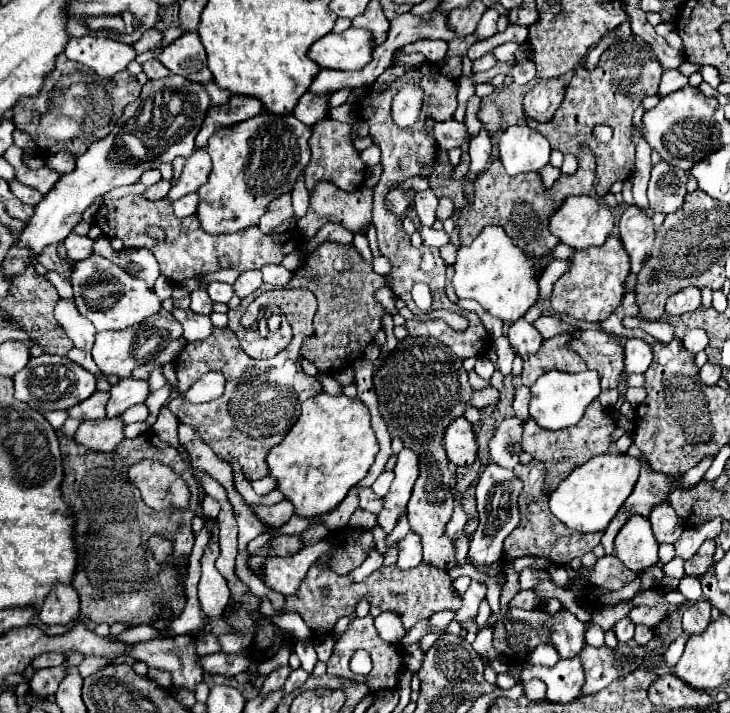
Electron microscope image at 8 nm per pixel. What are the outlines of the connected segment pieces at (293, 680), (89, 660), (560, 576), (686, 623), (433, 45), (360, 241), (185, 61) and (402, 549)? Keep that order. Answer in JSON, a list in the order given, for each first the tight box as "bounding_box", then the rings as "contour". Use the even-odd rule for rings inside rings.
[{"bounding_box":[283,669,309,693],"contour":[[[295,669],[295,671],[291,671],[289,677],[287,677],[287,681],[285,681],[285,685],[283,685],[283,693],[291,693],[291,691],[299,689],[299,687],[307,681],[307,677],[309,677],[309,673],[303,671],[303,669]]]},{"bounding_box":[78,657,111,678],"contour":[[[86,657],[79,663],[78,670],[82,678],[89,677],[91,673],[95,673],[97,669],[105,667],[111,659],[109,657]]]},{"bounding_box":[548,564,569,588],"contour":[[[552,564],[548,568],[548,571],[552,576],[552,580],[558,587],[561,587],[561,588],[565,587],[565,585],[569,580],[569,575],[565,567],[561,565]]]},{"bounding_box":[683,601,711,635],"contour":[[[697,601],[683,613],[683,633],[695,635],[703,633],[707,625],[711,623],[711,603],[709,601]]]},{"bounding_box":[405,39,447,63],"contour":[[[421,39],[421,41],[415,41],[415,43],[409,43],[405,47],[407,53],[423,53],[431,63],[437,63],[441,59],[445,59],[445,53],[447,53],[447,43],[445,41],[433,41],[433,39]]]},{"bounding_box":[353,234,373,263],"contour":[[[355,234],[353,245],[355,249],[360,253],[363,260],[367,263],[372,263],[373,255],[369,246],[368,239],[365,235]]]},{"bounding_box":[159,31,213,83],"contour":[[[195,31],[183,33],[171,45],[167,45],[159,53],[159,61],[171,73],[181,75],[189,81],[197,81],[197,83],[213,81],[213,75],[209,73],[209,67],[205,65],[205,49]]]},{"bounding_box":[395,531,421,571],"contour":[[[409,531],[409,533],[397,543],[397,547],[399,547],[399,559],[397,559],[395,565],[397,565],[401,571],[413,569],[413,567],[417,567],[417,565],[421,563],[421,541],[419,541],[419,537],[417,537],[413,531]]]}]

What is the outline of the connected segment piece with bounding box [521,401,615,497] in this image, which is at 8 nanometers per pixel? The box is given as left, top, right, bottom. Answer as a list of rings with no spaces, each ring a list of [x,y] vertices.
[[[593,401],[587,409],[583,419],[567,429],[559,429],[559,431],[547,431],[541,425],[537,425],[537,421],[533,417],[529,417],[523,425],[523,439],[521,439],[521,447],[523,451],[531,453],[535,461],[545,463],[547,467],[547,475],[545,475],[545,485],[543,485],[543,493],[545,497],[551,495],[551,491],[561,483],[561,479],[565,479],[565,475],[577,467],[583,465],[585,461],[589,461],[595,455],[607,453],[609,445],[611,445],[611,431],[615,429],[615,425],[609,419],[609,413],[605,413],[605,409],[599,405],[599,401]]]

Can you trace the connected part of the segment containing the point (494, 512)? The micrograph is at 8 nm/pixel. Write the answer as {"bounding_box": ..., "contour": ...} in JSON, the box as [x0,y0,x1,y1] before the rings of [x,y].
{"bounding_box":[469,463,523,567],"contour":[[[489,463],[485,467],[485,471],[479,475],[477,485],[475,485],[475,497],[477,497],[477,505],[483,507],[485,511],[479,511],[479,527],[473,533],[471,545],[469,545],[469,563],[473,563],[475,567],[491,565],[493,561],[503,557],[503,539],[519,525],[517,497],[519,497],[521,489],[523,489],[523,485],[515,477],[515,473],[509,469],[503,469],[495,463]]]}

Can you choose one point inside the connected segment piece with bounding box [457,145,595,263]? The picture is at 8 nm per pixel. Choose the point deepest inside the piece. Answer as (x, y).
(522, 205)

